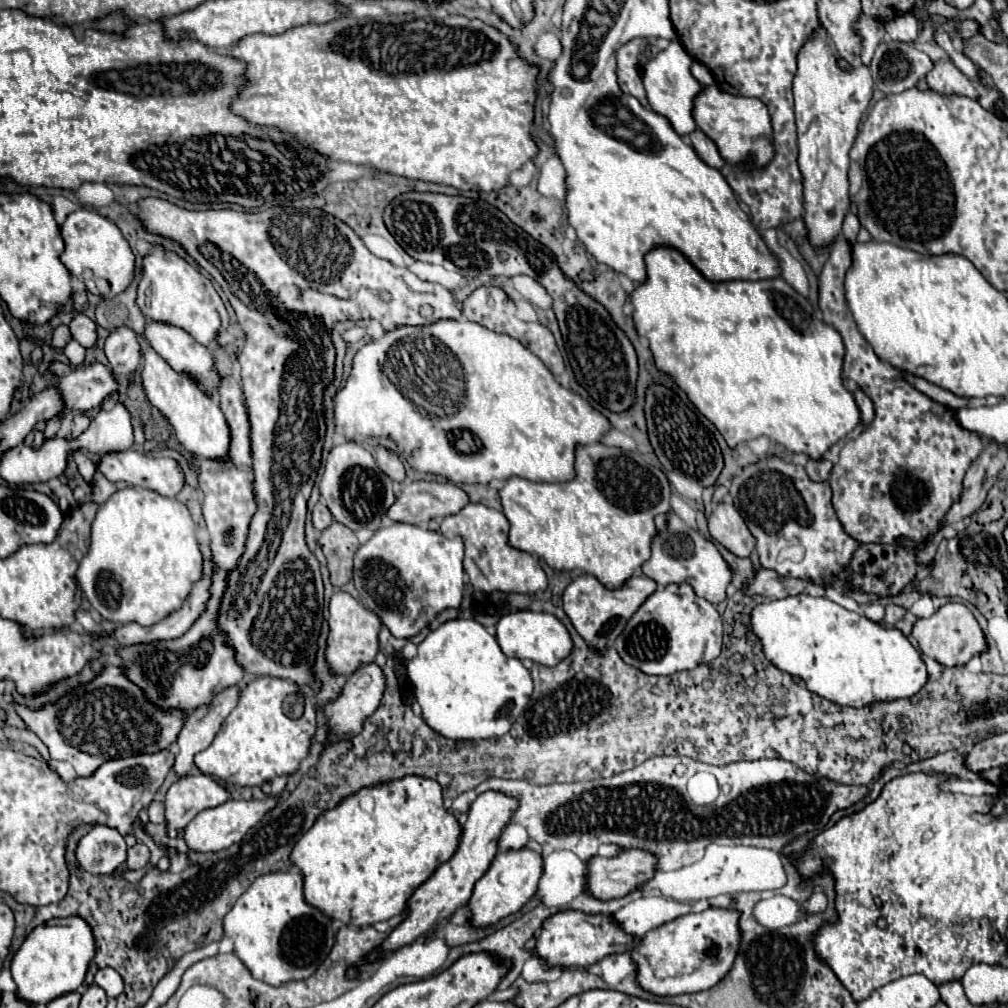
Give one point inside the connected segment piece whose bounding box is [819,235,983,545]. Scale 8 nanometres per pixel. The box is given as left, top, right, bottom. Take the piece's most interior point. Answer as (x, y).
(899, 476)

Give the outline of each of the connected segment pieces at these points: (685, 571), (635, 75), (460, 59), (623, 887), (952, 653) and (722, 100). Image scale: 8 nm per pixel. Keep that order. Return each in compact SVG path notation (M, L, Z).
M673 511L657 515L655 523L657 533L651 541L651 557L641 565L643 575L651 577L659 585L689 583L699 597L705 597L713 605L723 601L725 589L731 581L731 573L727 573L727 565L723 565L723 557L717 547L707 541L699 531L691 529L685 521L681 521Z
M633 39L617 51L617 77L619 77L619 87L623 93L633 95L635 99L639 99L643 107L649 107L645 89L641 83L641 73L639 73L639 61L645 47L647 43L643 39Z
M381 15L381 17L375 17L375 19L355 19L355 17L339 17L339 19L333 19L329 23L323 23L323 25L313 25L313 23L305 23L305 25L297 25L297 27L291 27L287 29L285 33L279 33L279 35L267 35L267 33L255 33L255 35L247 35L247 37L241 37L235 45L231 45L231 55L235 59L241 59L247 69L245 69L245 83L239 87L239 93L237 97L233 99L231 103L231 111L243 119L247 119L251 125L265 125L265 127L277 127L279 131L285 131L285 133L291 133L293 137L297 137L299 141L307 143L309 149L313 149L315 153L327 157L329 161L347 161L347 163L355 163L355 165L365 165L365 167L373 167L381 173L393 173L393 175L401 175L401 177L407 177L407 179L421 179L421 181L433 181L433 183L439 183L439 185L451 185L451 187L457 187L459 191L469 191L469 189L477 189L477 191L497 191L501 187L505 187L509 183L509 175L513 171L517 171L523 163L531 161L535 155L537 155L537 145L533 143L531 139L531 125L533 125L533 103L535 103L535 79L537 79L537 71L539 67L535 65L529 65L527 61L523 61L517 53L515 53L515 45L511 45L511 41L501 35L497 29L481 23L479 19L467 19L467 17L461 17L461 15L445 15L443 19L439 17L439 21L435 19L413 19L413 17L407 17L407 15Z
M625 849L617 857L591 857L587 861L587 891L609 901L625 897L655 873L655 857L641 849Z
M947 603L947 605L939 607L939 611L935 615L931 615L929 619L919 619L913 625L911 635L917 639L917 643L925 655L933 657L935 661L939 661L945 667L965 665L971 657L987 651L987 641L985 641L985 635L981 631L977 619L961 603Z
M715 85L703 87L693 99L693 119L697 127L717 145L721 157L729 165L737 165L743 157L749 157L749 153L753 153L751 161L755 161L755 165L767 165L767 161L771 161L771 119L767 107L759 99L729 95Z

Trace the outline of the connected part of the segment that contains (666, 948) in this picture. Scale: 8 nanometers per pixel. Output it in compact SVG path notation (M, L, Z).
M709 907L701 913L689 913L681 915L651 933L647 933L637 945L631 949L631 959L637 967L637 983L659 997L669 997L669 995L683 995L683 993L699 993L705 991L713 985L717 985L731 969L735 961L735 953L739 947L739 913L731 909L715 909Z

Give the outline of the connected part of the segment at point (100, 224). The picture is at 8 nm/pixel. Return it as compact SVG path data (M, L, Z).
M81 207L71 215L67 215L61 235L65 241L61 261L73 277L85 283L87 291L103 299L113 299L131 285L135 277L135 255L113 221L101 217L93 209Z

